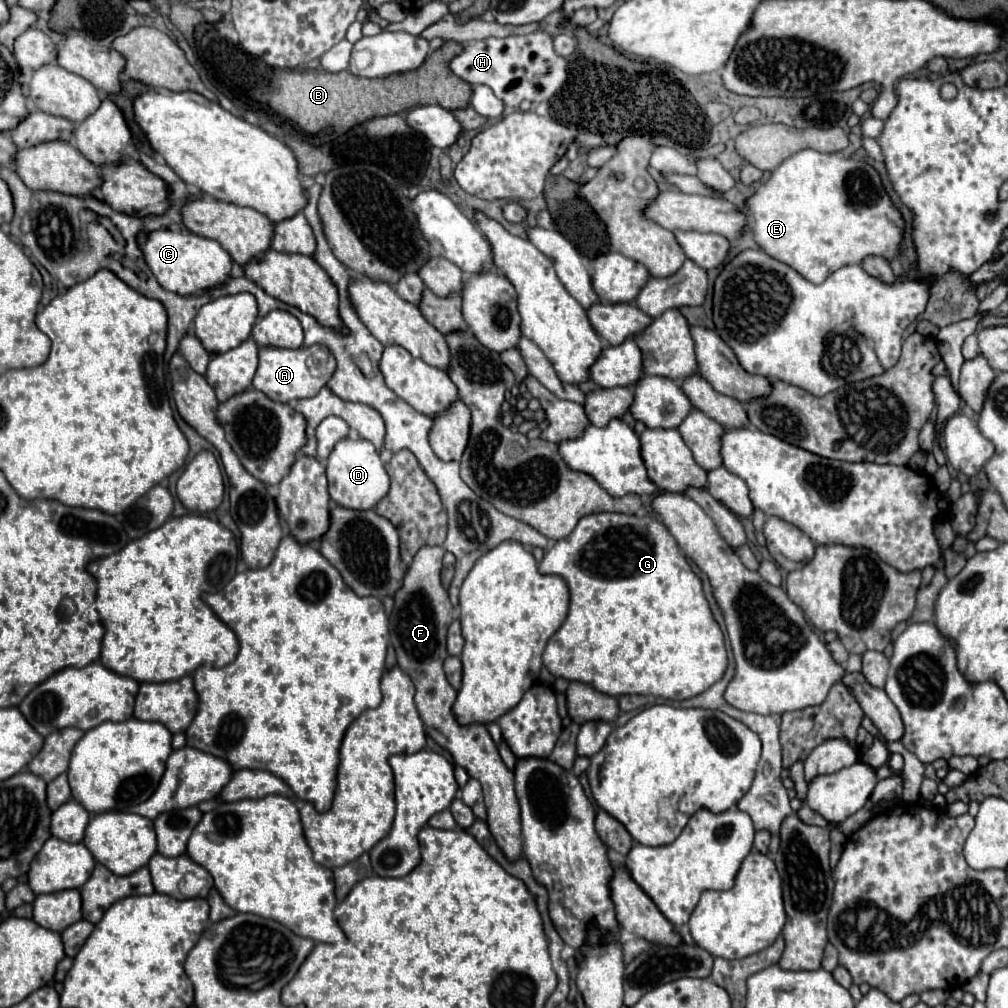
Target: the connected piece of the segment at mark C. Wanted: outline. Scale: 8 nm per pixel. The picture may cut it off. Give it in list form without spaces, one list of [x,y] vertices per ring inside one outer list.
[[[162,228],[162,230],[138,234],[138,246],[140,246],[152,274],[160,282],[160,286],[170,292],[190,296],[198,288],[206,290],[210,286],[224,284],[230,278],[232,258],[220,244],[216,244],[216,240],[202,238],[192,232],[182,232],[182,230],[172,232],[168,228]]]

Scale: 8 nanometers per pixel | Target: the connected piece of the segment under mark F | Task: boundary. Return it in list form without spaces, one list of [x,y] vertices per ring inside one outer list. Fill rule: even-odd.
[[[422,546],[422,550],[418,550],[418,554],[414,556],[412,564],[406,570],[404,576],[404,584],[398,590],[398,594],[394,594],[394,610],[390,614],[390,642],[396,650],[398,656],[398,666],[402,672],[406,672],[414,686],[416,686],[416,708],[420,712],[420,718],[424,722],[424,730],[426,734],[440,744],[442,748],[446,748],[454,762],[458,766],[462,766],[470,778],[478,780],[482,784],[484,790],[484,802],[486,802],[486,810],[488,810],[488,828],[492,832],[492,836],[496,838],[500,850],[508,856],[508,860],[518,860],[522,856],[522,834],[520,834],[520,806],[514,794],[514,772],[508,770],[498,754],[498,748],[494,744],[494,740],[490,738],[490,732],[484,724],[460,724],[452,712],[452,704],[456,700],[456,690],[450,686],[450,682],[446,680],[444,674],[444,660],[448,656],[446,652],[446,630],[452,622],[452,604],[448,600],[448,592],[444,590],[442,582],[440,582],[440,570],[442,570],[442,558],[444,558],[444,550],[440,546]]]

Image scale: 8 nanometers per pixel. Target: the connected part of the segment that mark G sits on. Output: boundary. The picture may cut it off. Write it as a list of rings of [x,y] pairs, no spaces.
[[[600,512],[600,514],[584,516],[576,524],[576,528],[570,532],[570,536],[562,538],[562,540],[556,540],[554,546],[550,550],[546,550],[546,554],[544,554],[538,570],[542,574],[558,574],[570,586],[570,612],[568,612],[568,618],[564,620],[564,624],[560,626],[560,630],[548,640],[546,650],[544,650],[544,656],[542,656],[544,666],[554,676],[562,676],[566,680],[586,682],[586,684],[594,686],[596,690],[600,690],[604,694],[610,694],[610,696],[652,694],[652,696],[662,696],[662,698],[670,698],[670,700],[692,698],[692,696],[700,694],[702,690],[708,690],[712,684],[716,684],[724,676],[726,666],[728,666],[724,634],[722,634],[718,622],[712,616],[712,610],[710,610],[708,600],[706,600],[704,590],[702,590],[702,580],[692,572],[688,560],[680,552],[676,540],[666,530],[666,526],[662,522],[658,522],[658,520],[654,520],[652,516],[638,518],[634,514],[616,514],[616,512]]]

